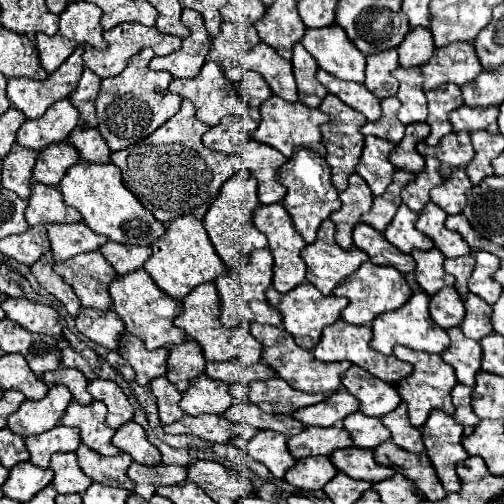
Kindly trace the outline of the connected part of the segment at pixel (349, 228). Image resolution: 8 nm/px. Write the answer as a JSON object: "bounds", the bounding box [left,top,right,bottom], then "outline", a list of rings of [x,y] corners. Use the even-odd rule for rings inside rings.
{"bounds":[330,174,374,250],"outline":[[[352,174],[348,190],[340,192],[340,200],[342,200],[342,208],[338,212],[332,212],[330,220],[336,224],[338,246],[344,250],[350,250],[354,246],[352,244],[354,226],[360,224],[362,214],[370,210],[374,196],[362,178],[358,174]]]}

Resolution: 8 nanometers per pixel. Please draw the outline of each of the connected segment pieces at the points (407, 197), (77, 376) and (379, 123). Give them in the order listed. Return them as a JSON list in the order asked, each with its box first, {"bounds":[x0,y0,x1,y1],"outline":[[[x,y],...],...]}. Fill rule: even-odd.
[{"bounds":[402,156,444,212],"outline":[[[428,156],[426,170],[404,188],[402,202],[414,212],[422,212],[422,208],[430,202],[430,190],[440,184],[444,184],[444,178],[440,176],[440,162],[434,156]]]},{"bounds":[42,368,92,406],"outline":[[[58,368],[58,370],[46,372],[42,376],[42,380],[46,384],[64,384],[72,392],[74,400],[80,402],[82,406],[88,406],[92,402],[92,396],[86,390],[88,380],[84,378],[84,374],[80,370],[74,370],[74,368]]]},{"bounds":[360,98,404,144],"outline":[[[384,98],[382,100],[382,116],[376,122],[366,122],[366,126],[360,130],[364,136],[378,136],[384,140],[390,140],[398,144],[404,136],[404,124],[398,122],[396,112],[400,108],[398,98]]]}]

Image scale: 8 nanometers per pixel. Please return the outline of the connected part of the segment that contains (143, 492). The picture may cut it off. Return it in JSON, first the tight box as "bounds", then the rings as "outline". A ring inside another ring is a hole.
{"bounds":[128,464,186,498],"outline":[[[132,464],[128,468],[128,478],[136,482],[136,494],[142,498],[152,498],[160,486],[180,484],[186,478],[184,466],[144,466],[144,464]]]}

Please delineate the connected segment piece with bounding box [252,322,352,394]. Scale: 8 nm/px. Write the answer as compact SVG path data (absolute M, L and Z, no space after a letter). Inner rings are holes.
M252 322L252 336L264 346L262 350L262 360L272 368L276 370L276 374L280 378L284 378L292 388L296 390L302 390L302 392L308 392L308 394L314 394L314 392L320 392L320 394L328 394L328 392L338 392L342 388L342 382L340 382L340 376L352 366L350 362L318 362L312 358L312 354L304 348L300 348L292 336L282 330L282 328L276 328L276 326L266 326L266 324L258 324L258 322Z

